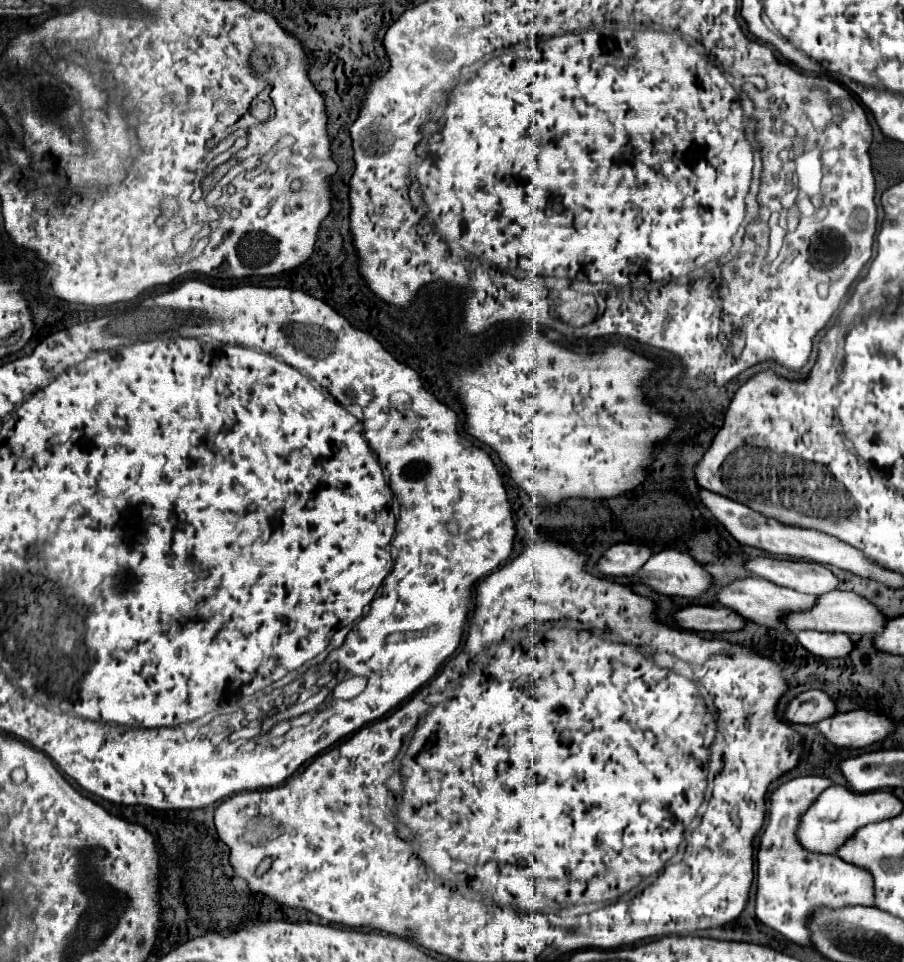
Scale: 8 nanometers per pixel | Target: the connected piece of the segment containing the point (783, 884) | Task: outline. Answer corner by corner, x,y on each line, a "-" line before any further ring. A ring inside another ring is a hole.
804,776
784,782
770,794
768,822
760,832
760,844
756,852
758,874
756,874
756,918
780,932
784,938
810,946
810,932
806,920
818,906
840,908
840,906
874,906
872,900
872,878
868,872
840,860
834,854
812,854
800,848
796,842
796,826
800,814
816,800
816,796
832,786
830,780
818,776

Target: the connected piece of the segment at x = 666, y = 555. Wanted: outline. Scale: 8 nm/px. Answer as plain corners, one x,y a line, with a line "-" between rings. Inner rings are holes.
662,550
652,554
650,560
636,572
636,578
664,596
698,596
710,584
710,574
678,550

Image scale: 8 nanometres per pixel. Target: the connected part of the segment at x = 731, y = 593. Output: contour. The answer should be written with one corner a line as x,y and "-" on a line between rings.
742,578
742,580
732,580
730,584
718,588
716,590
716,600
722,606
732,608
736,614
740,614
742,618
746,618
750,622
756,622
756,624
762,624
762,626
770,626
770,628
778,628
780,616
784,612
810,608
816,598
808,596
808,594
800,594
796,590
790,590
790,588
776,586
776,584
772,584
768,580
762,580
762,578

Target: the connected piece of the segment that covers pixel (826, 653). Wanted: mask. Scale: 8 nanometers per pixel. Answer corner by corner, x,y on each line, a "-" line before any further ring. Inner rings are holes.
804,630
796,638
808,652
812,652
814,656
822,656
822,658
846,656
852,650
852,642
844,634
826,634
826,632
816,632
816,630

